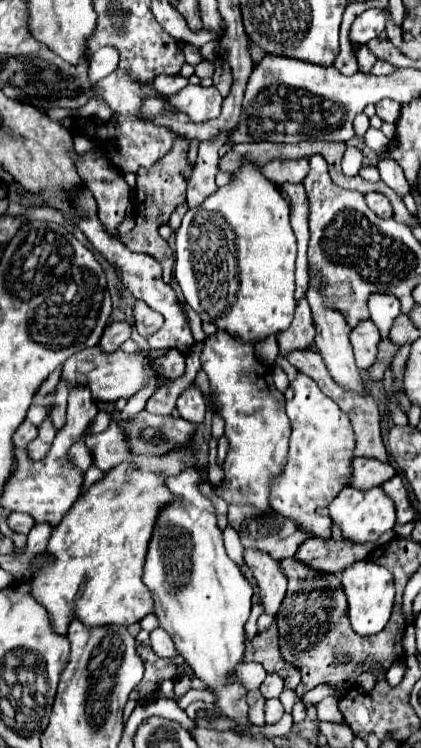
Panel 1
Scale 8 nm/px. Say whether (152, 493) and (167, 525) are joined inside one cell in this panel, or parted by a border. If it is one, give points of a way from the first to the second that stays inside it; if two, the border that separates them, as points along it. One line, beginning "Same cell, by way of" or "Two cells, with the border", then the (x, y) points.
Two cells, with the border (151, 536), (154, 524), (158, 519), (158, 514), (162, 511), (162, 508), (165, 508), (174, 499), (171, 497), (171, 492), (166, 486), (166, 479)

